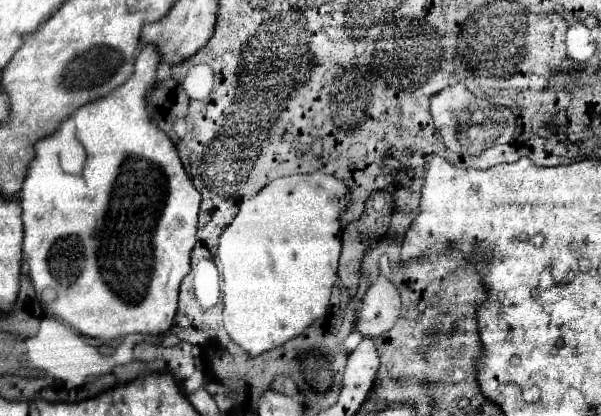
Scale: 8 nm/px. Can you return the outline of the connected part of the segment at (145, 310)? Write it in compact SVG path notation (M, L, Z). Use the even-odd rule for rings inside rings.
M144 44L140 46L140 52L136 56L136 64L134 64L134 72L132 76L118 88L114 88L108 96L88 102L84 106L80 106L74 114L74 126L76 126L76 138L84 144L88 160L86 166L80 174L72 176L62 172L60 164L58 164L58 156L50 150L40 148L40 144L36 144L36 156L30 162L28 174L24 178L22 190L20 190L20 202L22 202L22 222L24 222L24 246L22 252L28 260L28 276L36 288L36 296L40 300L40 304L44 306L46 312L58 316L62 322L66 322L68 326L72 326L78 334L90 336L90 338L100 338L100 340L114 340L114 338L122 338L128 334L136 334L136 332L144 332L144 334L160 334L160 332L168 332L176 314L176 306L178 306L178 288L182 278L188 274L190 270L190 252L196 244L196 218L198 218L198 208L200 208L200 194L198 190L192 186L190 178L186 176L186 170L178 158L178 152L172 144L172 140L152 122L148 110L146 110L146 96L148 92L156 86L158 80L158 68L160 68L162 60L160 60L160 52L158 48L154 48L152 44Z

